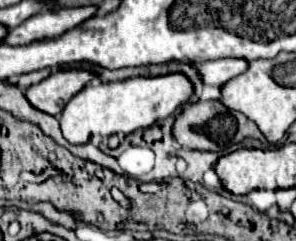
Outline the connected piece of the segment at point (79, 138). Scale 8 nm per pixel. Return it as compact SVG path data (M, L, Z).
M168 74L158 78L128 78L124 82L88 82L60 114L62 136L70 144L86 144L90 138L108 138L112 134L128 136L134 130L152 126L168 118L180 104L192 96L192 84L184 74Z

